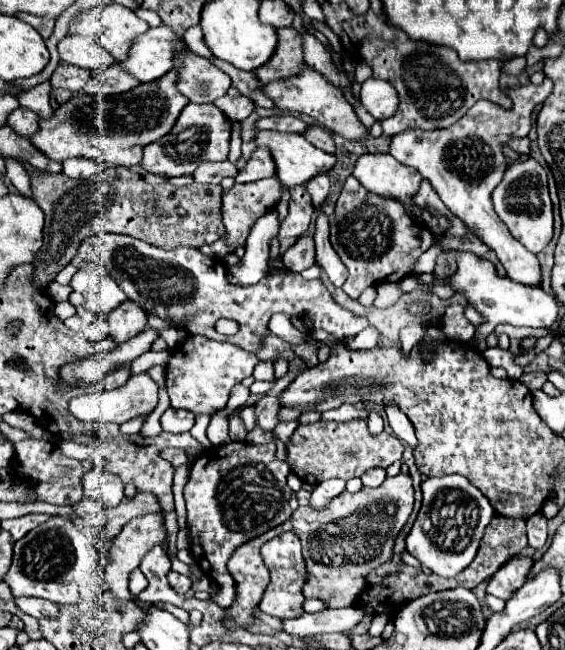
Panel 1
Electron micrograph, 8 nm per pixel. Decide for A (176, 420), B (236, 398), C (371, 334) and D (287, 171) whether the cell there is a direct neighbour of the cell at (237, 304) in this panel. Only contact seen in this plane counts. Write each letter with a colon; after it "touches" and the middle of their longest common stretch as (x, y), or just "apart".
A: apart
B: apart
C: touches (361, 331)
D: apart

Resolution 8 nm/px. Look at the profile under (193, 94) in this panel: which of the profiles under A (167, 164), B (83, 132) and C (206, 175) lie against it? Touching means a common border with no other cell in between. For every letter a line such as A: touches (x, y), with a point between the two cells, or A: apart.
A: touches (200, 103)
B: touches (177, 81)
C: apart

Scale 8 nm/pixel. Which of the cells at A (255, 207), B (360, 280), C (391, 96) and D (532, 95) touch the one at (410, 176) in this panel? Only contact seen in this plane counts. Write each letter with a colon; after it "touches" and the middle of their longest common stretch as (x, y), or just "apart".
A: apart
B: touches (375, 193)
C: apart
D: touches (406, 165)

